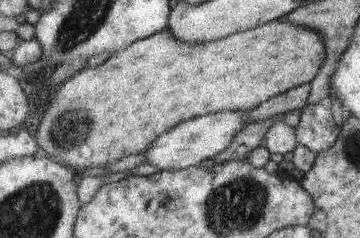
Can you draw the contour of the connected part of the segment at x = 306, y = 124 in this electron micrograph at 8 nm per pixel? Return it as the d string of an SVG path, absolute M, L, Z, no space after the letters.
M329 104L306 105L300 112L300 122L295 128L298 144L315 154L330 149L338 137L339 128L334 123Z

